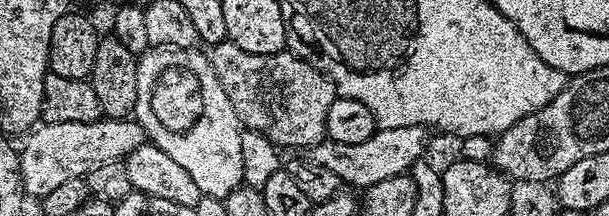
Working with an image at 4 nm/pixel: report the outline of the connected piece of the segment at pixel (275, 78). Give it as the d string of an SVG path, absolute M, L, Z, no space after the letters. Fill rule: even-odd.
M223 42L213 45L209 58L239 121L249 131L264 134L282 150L310 150L327 139L328 110L336 99L336 85L327 73L290 51L248 54L240 46Z

